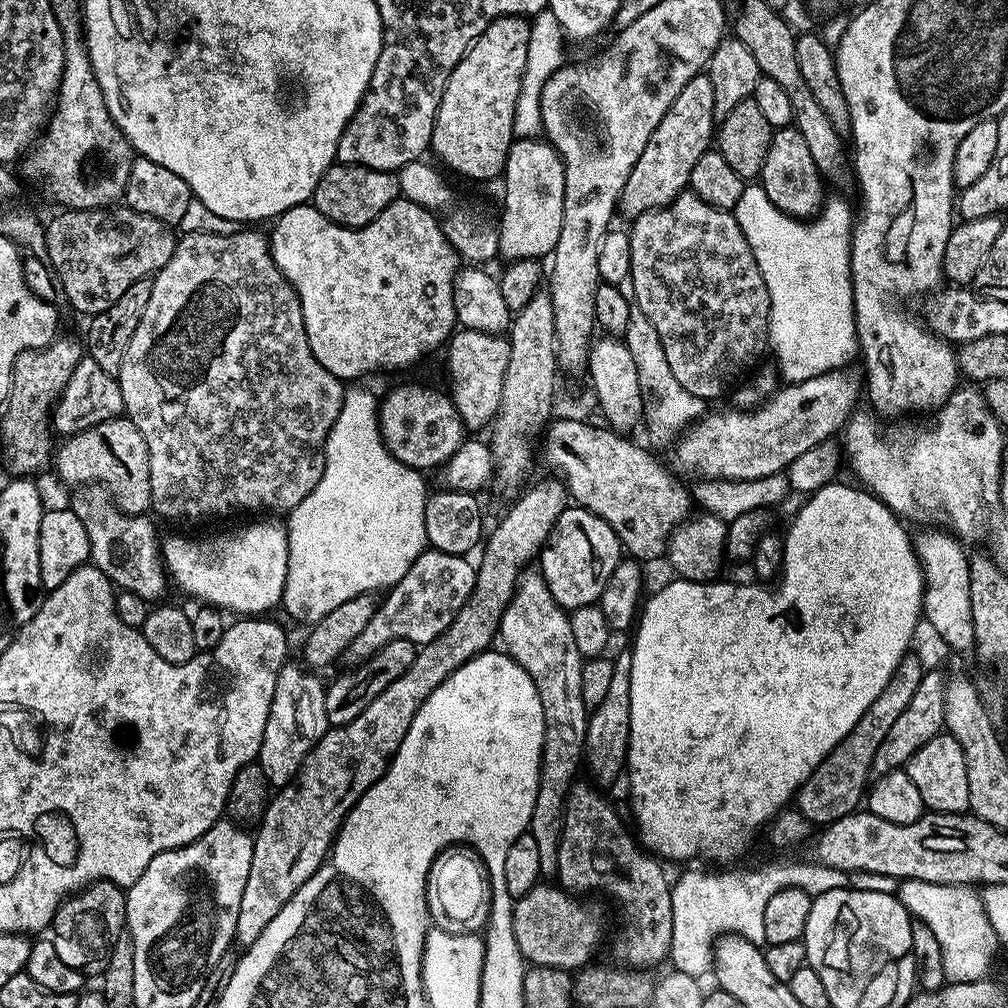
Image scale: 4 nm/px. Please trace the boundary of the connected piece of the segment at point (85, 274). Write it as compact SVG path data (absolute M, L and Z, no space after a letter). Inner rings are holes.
M127 206L73 208L57 213L44 230L46 260L56 271L65 298L88 318L113 306L134 282L155 277L176 249L178 236L169 225Z

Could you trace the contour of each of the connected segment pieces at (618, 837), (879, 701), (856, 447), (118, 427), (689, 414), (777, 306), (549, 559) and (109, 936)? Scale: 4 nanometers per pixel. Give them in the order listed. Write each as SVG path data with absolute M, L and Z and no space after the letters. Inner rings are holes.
M573 783L568 801L564 804L564 827L560 833L556 859L559 887L573 894L605 892L610 899L617 900L624 911L624 929L612 940L612 956L616 959L613 961L630 968L651 969L651 964L660 964L663 960L665 963L669 959L670 934L674 934L673 881L668 880L667 874L664 873L664 868L660 865L663 863L655 855L645 851L638 843L637 837L620 825L620 816L612 809L611 802L606 797L592 792L591 783L580 783Z
M915 654L905 656L898 670L894 670L890 682L886 682L886 690L882 690L882 694L878 694L878 698L870 702L870 710L866 710L866 714L858 718L858 726L854 726L854 730L850 730L850 734L846 734L846 738L838 742L836 749L814 769L810 778L806 778L794 797L794 807L812 825L830 825L838 818L852 815L861 807L872 776L874 753L878 746L882 746L886 733L893 728L898 714L902 714L902 710L906 710L906 705L910 703L910 698L914 698L914 690L918 690L925 671L925 665L920 665Z
M960 386L950 393L947 400L935 409L936 421L925 428L892 428L884 436L881 417L875 411L856 410L842 429L842 452L846 464L852 467L853 474L861 480L859 483L867 491L905 521L948 520L947 527L964 542L974 539L983 530L988 520L988 508L984 504L997 503L1000 467L1006 459L1005 429L988 408L983 391L976 386L968 387L972 388Z
M127 418L102 422L84 432L74 433L54 452L54 469L68 484L103 486L112 503L127 516L143 516L152 507L150 494L150 458L146 438Z
M624 281L619 285L622 290L622 298L626 298L626 303L630 306L630 322L628 329L623 334L624 345L630 350L631 356L634 357L634 366L638 366L638 378L640 379L641 389L652 396L656 396L656 401L646 412L646 424L648 420L648 436L656 444L671 445L689 426L696 423L706 412L706 401L690 394L674 378L670 370L670 362L666 362L666 353L662 350L662 342L658 338L658 330L650 326L650 318L642 314L638 302L632 296L631 281Z
M749 183L742 190L742 198L738 198L734 215L738 226L742 230L742 234L746 238L746 242L750 246L750 250L754 254L754 258L758 262L758 270L762 270L762 278L768 287L770 294L770 318L768 319L768 344L770 352L776 355L776 364L780 367L779 375L783 377L787 383L797 384L803 380L809 380L815 376L821 376L827 372L834 372L845 367L844 364L851 356L855 357L858 352L857 345L849 342L849 344L840 344L844 340L844 327L855 325L856 315L854 314L854 298L852 297L852 229L854 227L854 208L847 204L844 200L828 200L823 201L822 207L815 216L811 218L797 218L795 216L787 216L782 210L778 210L774 206L774 202L770 202L770 198L764 193L763 187L759 183Z
M568 506L554 522L548 541L540 550L538 570L544 575L550 594L554 594L554 602L571 610L599 601L610 574L614 574L621 559L620 539L614 530L592 512L579 506Z
M96 880L87 888L81 888L79 892L61 900L50 928L56 931L56 949L62 962L88 974L99 973L112 952L114 942L118 942L122 935L126 924L125 914L125 889L109 880Z

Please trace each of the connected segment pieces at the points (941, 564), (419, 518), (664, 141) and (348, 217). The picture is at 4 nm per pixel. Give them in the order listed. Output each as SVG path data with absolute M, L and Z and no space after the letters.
M951 531L915 533L914 547L920 559L920 569L924 571L924 611L926 624L929 624L956 652L973 651L976 638L972 625L972 603L970 602L970 556L964 553L965 545Z
M348 386L344 389L342 410L338 410L338 418L334 422L334 426L324 443L324 473L318 482L318 486L314 486L314 490L310 490L310 494L306 494L306 498L302 498L300 505L292 509L286 516L288 569L286 570L286 586L284 587L282 608L285 608L298 623L306 624L305 626L313 626L320 619L325 618L326 614L337 609L344 602L357 598L363 592L379 593L381 590L391 588L392 585L403 578L406 570L410 570L412 563L426 551L426 545L428 544L428 535L426 534L426 502L430 495L430 488L424 485L424 480L420 477L423 475L417 469L398 462L398 458L394 458L390 454L390 450L386 450L384 439L380 433L378 396L375 396L372 392L367 392L364 388L356 387L360 386Z
M701 74L690 78L686 86L682 86L678 98L670 102L670 110L662 114L662 122L650 134L646 142L646 150L634 162L630 174L626 178L626 186L622 186L622 194L618 205L619 215L635 218L653 212L655 208L664 208L675 196L688 188L690 170L694 170L694 162L709 151L714 140L713 114L714 88L710 86L710 78Z
M336 162L320 176L310 203L323 216L333 220L335 224L341 224L343 228L361 228L374 222L374 218L378 218L378 214L382 214L386 206L401 199L401 196L396 172L383 172L357 164Z

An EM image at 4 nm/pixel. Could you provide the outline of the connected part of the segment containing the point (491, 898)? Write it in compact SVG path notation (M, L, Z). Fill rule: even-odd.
M462 838L460 842L446 842L443 852L434 854L430 862L432 869L428 871L426 882L429 921L447 934L483 933L496 908L495 883L489 860L480 856L480 850L470 856L470 842Z

